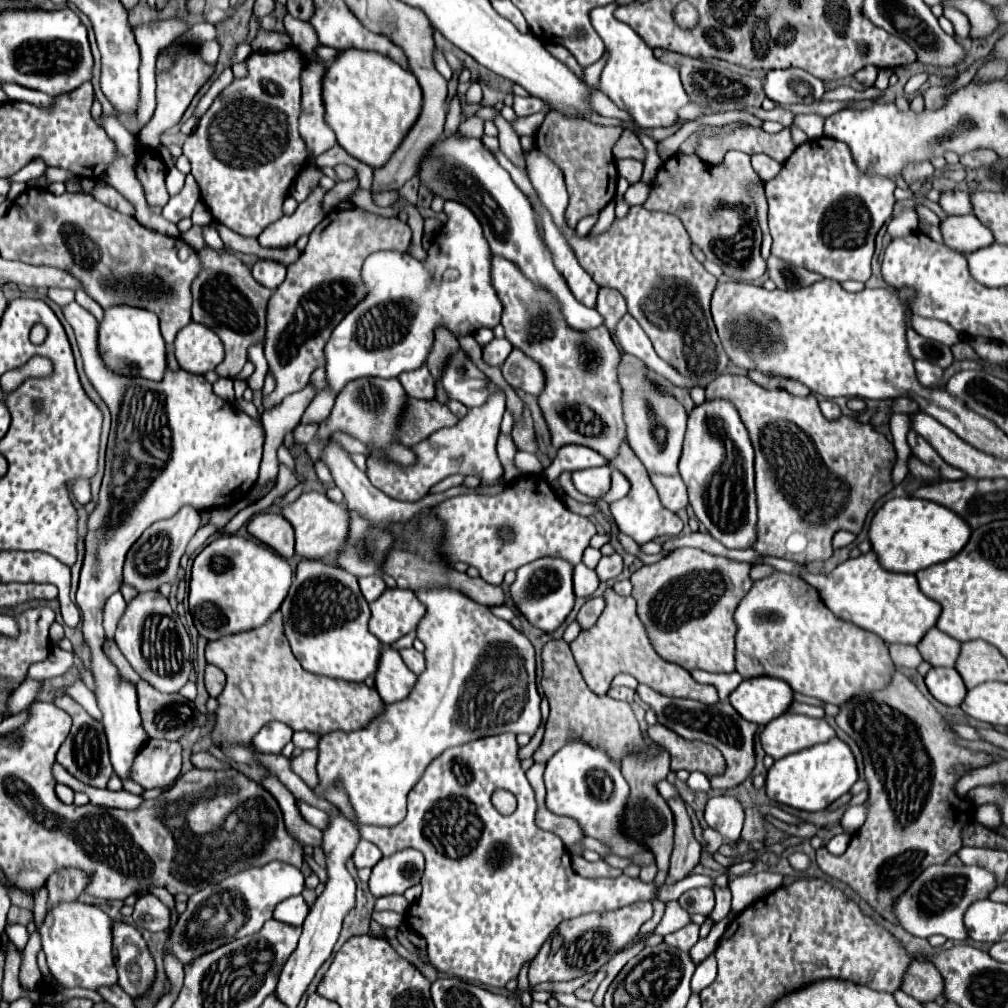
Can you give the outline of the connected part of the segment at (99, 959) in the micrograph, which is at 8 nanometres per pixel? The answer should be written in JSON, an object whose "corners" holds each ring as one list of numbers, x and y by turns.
{"corners":[[59,904,45,916,41,926,43,952,47,956,47,966,55,980,63,988,87,988,99,990,101,986,117,984,117,968,113,960,113,922,97,906,91,904]]}

